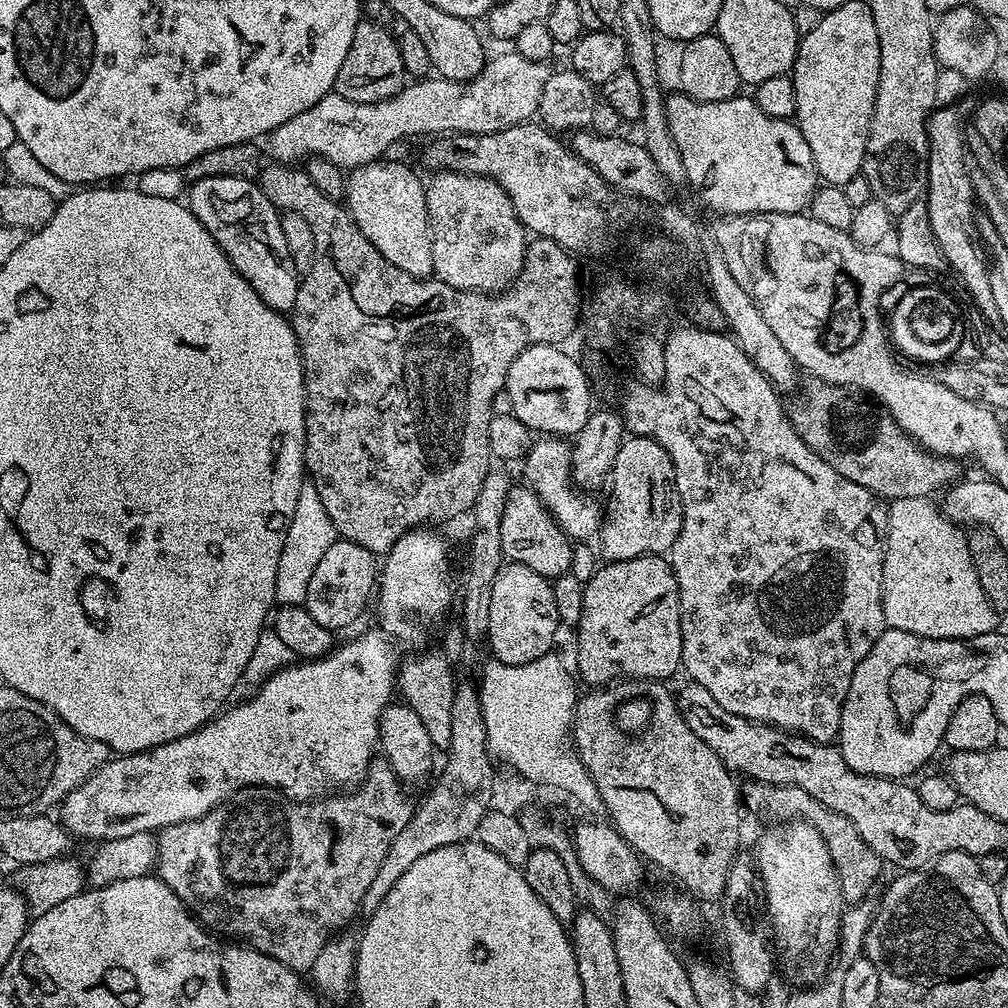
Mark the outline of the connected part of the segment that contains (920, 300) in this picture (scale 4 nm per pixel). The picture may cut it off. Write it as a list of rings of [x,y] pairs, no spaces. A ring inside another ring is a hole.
[[[918,286],[910,289],[896,304],[891,318],[888,318],[888,334],[895,349],[920,362],[947,361],[955,355],[961,340],[966,336],[966,322],[964,314],[955,300],[940,288],[932,286]]]

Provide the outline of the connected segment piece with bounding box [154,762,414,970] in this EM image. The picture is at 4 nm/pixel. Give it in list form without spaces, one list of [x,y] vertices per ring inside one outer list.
[[[373,762],[368,765],[366,775],[362,780],[364,785],[357,792],[349,791],[344,794],[349,794],[349,796],[338,794],[336,795],[338,797],[334,800],[335,803],[330,798],[326,800],[324,800],[325,798],[316,798],[311,802],[288,802],[292,804],[284,804],[281,808],[270,809],[268,820],[255,820],[244,808],[221,806],[213,808],[211,812],[207,812],[199,820],[184,820],[181,824],[172,824],[168,828],[161,828],[158,832],[155,871],[160,879],[166,882],[166,886],[170,886],[174,890],[174,894],[178,894],[180,901],[188,907],[188,911],[205,928],[219,934],[221,937],[235,938],[237,941],[243,942],[247,947],[257,948],[262,954],[282,962],[288,968],[297,970],[311,969],[313,962],[318,958],[318,954],[322,954],[322,950],[328,945],[329,939],[343,929],[340,927],[352,915],[357,915],[363,894],[369,889],[374,876],[377,875],[379,866],[381,866],[384,857],[390,850],[394,838],[398,837],[399,832],[408,824],[414,811],[413,805],[408,805],[408,800],[404,797],[403,790],[400,789],[402,784],[396,773],[392,771],[392,765],[387,762],[378,764]]]

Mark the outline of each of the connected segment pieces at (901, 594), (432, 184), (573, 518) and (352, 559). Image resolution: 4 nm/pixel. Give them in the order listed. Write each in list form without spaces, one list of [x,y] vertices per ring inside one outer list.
[[[919,496],[918,498],[902,498],[901,500],[891,501],[886,508],[886,516],[888,512],[888,532],[886,528],[886,543],[884,545],[884,577],[882,578],[882,606],[884,607],[884,623],[889,628],[897,628],[898,630],[906,630],[907,632],[913,632],[919,636],[925,636],[926,638],[938,638],[939,640],[967,640],[970,636],[977,636],[978,634],[986,634],[993,631],[997,627],[996,616],[998,616],[997,609],[992,607],[990,601],[986,598],[986,594],[982,590],[982,586],[978,582],[978,574],[974,570],[974,562],[970,558],[970,550],[968,549],[968,538],[965,529],[960,529],[961,525],[957,521],[948,519],[944,515],[943,511],[939,507],[936,508],[932,505],[933,501],[926,496]]]
[[[440,170],[435,175],[424,189],[432,231],[435,279],[467,292],[504,291],[524,269],[524,253],[530,243],[506,190],[490,178],[469,172]]]
[[[545,435],[537,439],[523,457],[524,472],[528,475],[527,487],[538,494],[548,507],[558,526],[573,542],[588,542],[599,533],[602,523],[602,504],[592,496],[576,497],[577,489],[572,479],[572,445],[567,439]]]
[[[338,538],[322,554],[313,576],[310,577],[310,587],[306,589],[303,607],[333,634],[339,633],[339,628],[348,628],[364,612],[368,599],[373,599],[378,588],[378,556],[366,546],[360,546],[353,540]]]

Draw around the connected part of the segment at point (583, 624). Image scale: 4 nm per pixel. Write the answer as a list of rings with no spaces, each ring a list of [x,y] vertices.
[[[663,555],[601,563],[584,585],[582,618],[574,632],[576,664],[588,686],[603,686],[621,678],[664,682],[667,676],[679,673],[680,595],[671,563]]]

